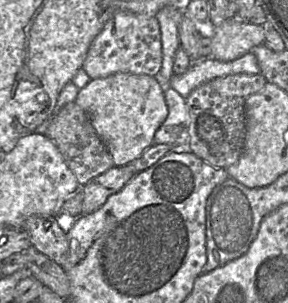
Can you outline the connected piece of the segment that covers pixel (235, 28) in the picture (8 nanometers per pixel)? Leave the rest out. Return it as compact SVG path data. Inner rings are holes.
M238 17L226 18L214 27L211 57L222 62L233 61L263 44L264 38L262 25L252 24Z

